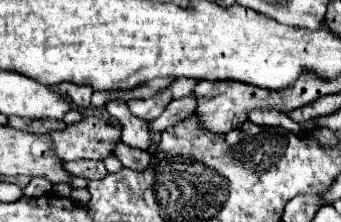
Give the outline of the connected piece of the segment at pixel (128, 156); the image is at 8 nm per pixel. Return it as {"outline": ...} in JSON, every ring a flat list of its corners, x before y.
{"outline":[[117,143,115,147,115,155,119,157,119,161,123,163,123,167,129,167,133,171,145,171,149,161,151,161,151,153,147,151,135,151,131,147,127,147,125,143]]}

